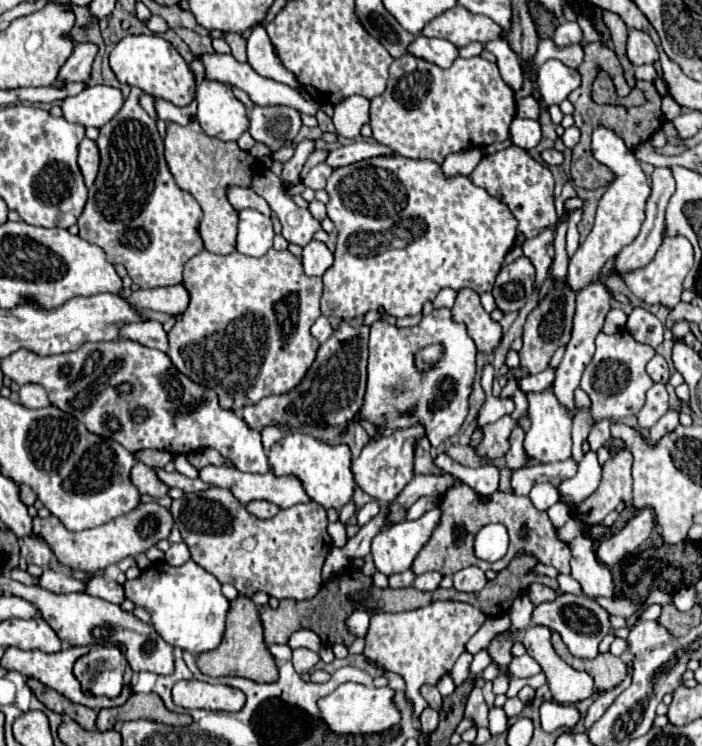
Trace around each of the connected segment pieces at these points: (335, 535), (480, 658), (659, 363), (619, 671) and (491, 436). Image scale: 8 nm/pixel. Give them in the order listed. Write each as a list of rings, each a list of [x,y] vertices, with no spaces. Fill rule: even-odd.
[[[338,521],[338,523],[334,523],[334,525],[330,527],[330,537],[332,537],[332,541],[334,541],[334,545],[336,545],[336,547],[344,547],[344,545],[346,545],[348,537],[346,537],[344,525],[342,525],[340,521]]]
[[[482,649],[474,655],[474,661],[470,665],[470,675],[482,675],[482,671],[492,663],[492,659],[488,659],[488,649]]]
[[[650,359],[648,367],[646,367],[648,375],[652,377],[654,383],[668,383],[670,375],[668,375],[668,369],[666,369],[666,361],[664,359]]]
[[[556,631],[552,633],[552,647],[570,667],[574,667],[578,671],[586,671],[594,679],[596,691],[608,691],[626,679],[624,661],[612,653],[600,653],[596,659],[578,659],[568,653],[566,645],[562,643],[562,639]]]
[[[508,415],[500,417],[500,419],[498,419],[496,423],[492,423],[492,425],[486,425],[486,427],[484,427],[484,439],[482,439],[482,443],[476,447],[476,451],[484,453],[484,455],[488,455],[488,457],[492,457],[492,459],[506,455],[506,451],[508,451],[508,437],[510,437],[510,433],[512,433],[512,429],[514,429],[516,425],[518,425],[518,423],[516,423],[512,417],[508,417]]]

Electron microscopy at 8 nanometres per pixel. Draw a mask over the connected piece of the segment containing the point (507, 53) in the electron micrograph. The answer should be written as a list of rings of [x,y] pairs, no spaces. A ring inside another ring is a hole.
[[[506,39],[490,41],[486,45],[486,49],[496,55],[496,59],[498,59],[496,63],[498,63],[500,74],[505,83],[515,92],[520,90],[523,85],[524,75],[522,75],[522,67],[520,67],[514,51],[508,47],[508,41]]]

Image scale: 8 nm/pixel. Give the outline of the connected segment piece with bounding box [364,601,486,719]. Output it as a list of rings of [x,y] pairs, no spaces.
[[[432,601],[426,607],[404,613],[374,613],[366,633],[364,655],[404,679],[404,693],[412,705],[412,717],[418,719],[428,707],[424,697],[420,697],[420,687],[436,685],[442,675],[450,673],[456,659],[466,651],[468,639],[480,629],[484,619],[484,611],[460,601]]]

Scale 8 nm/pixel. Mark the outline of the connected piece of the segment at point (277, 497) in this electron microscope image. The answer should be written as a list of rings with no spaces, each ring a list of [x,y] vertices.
[[[208,465],[200,469],[200,479],[206,481],[208,485],[228,489],[244,505],[254,499],[264,499],[286,509],[308,501],[308,495],[304,495],[300,481],[292,479],[292,475],[276,479],[272,471],[264,475],[252,475],[252,473],[242,473],[238,469]]]

